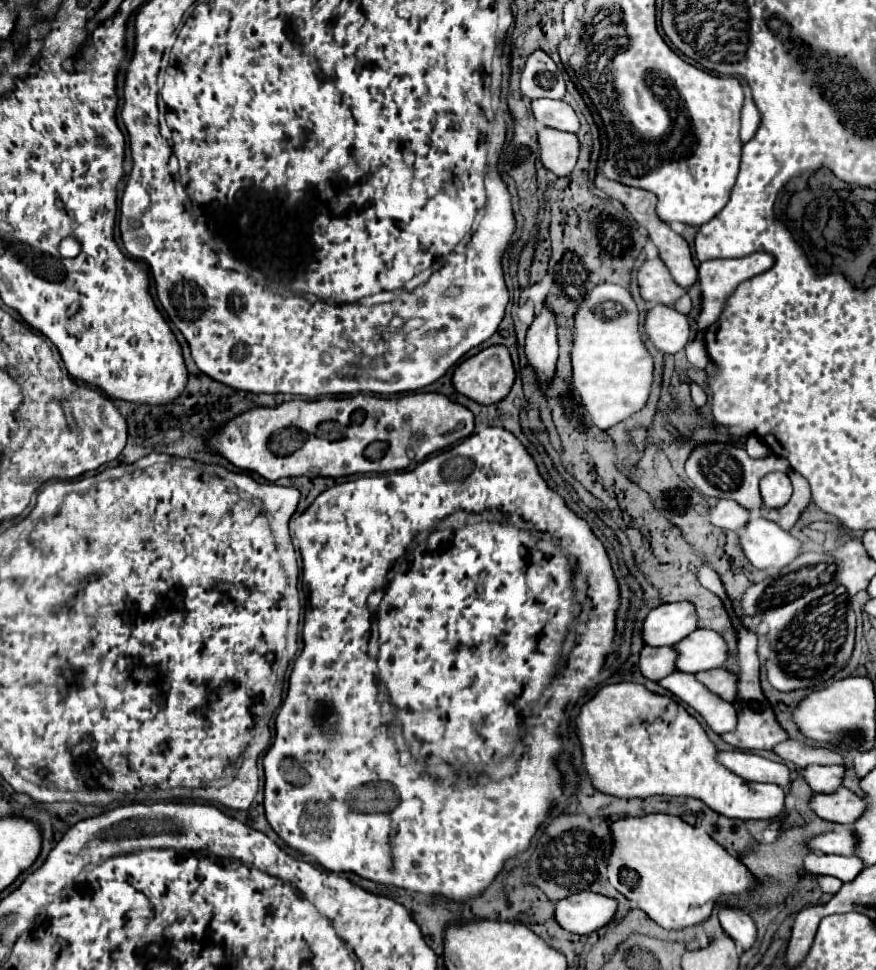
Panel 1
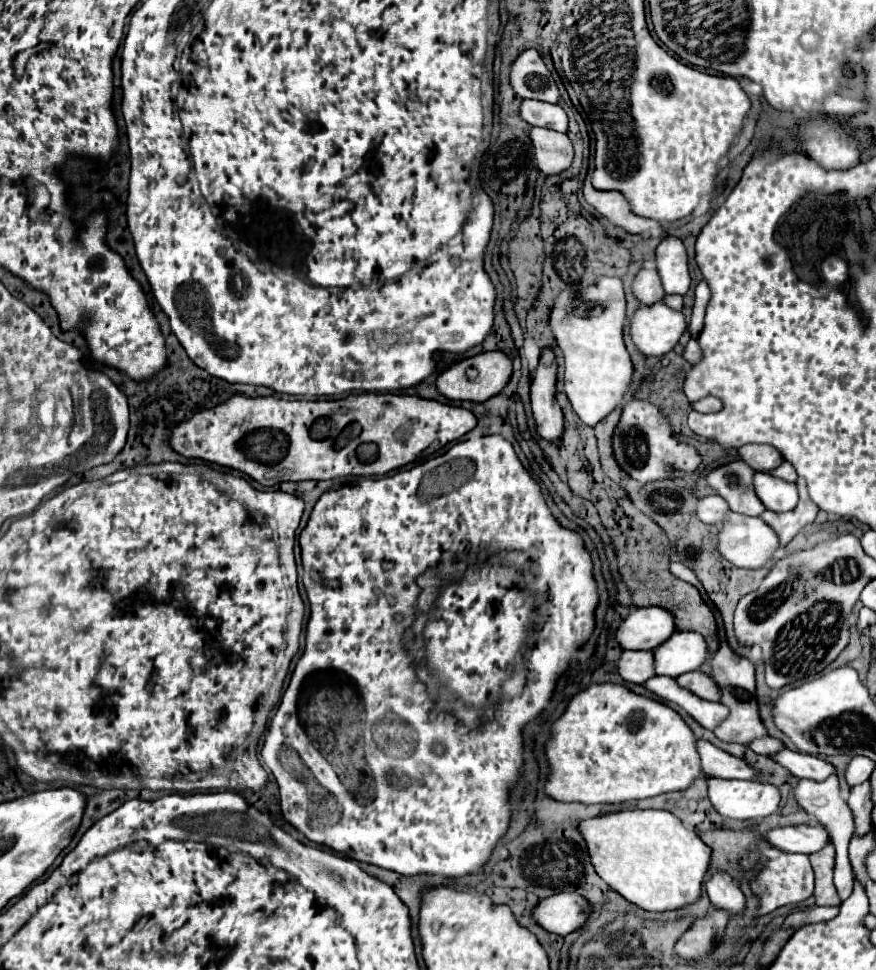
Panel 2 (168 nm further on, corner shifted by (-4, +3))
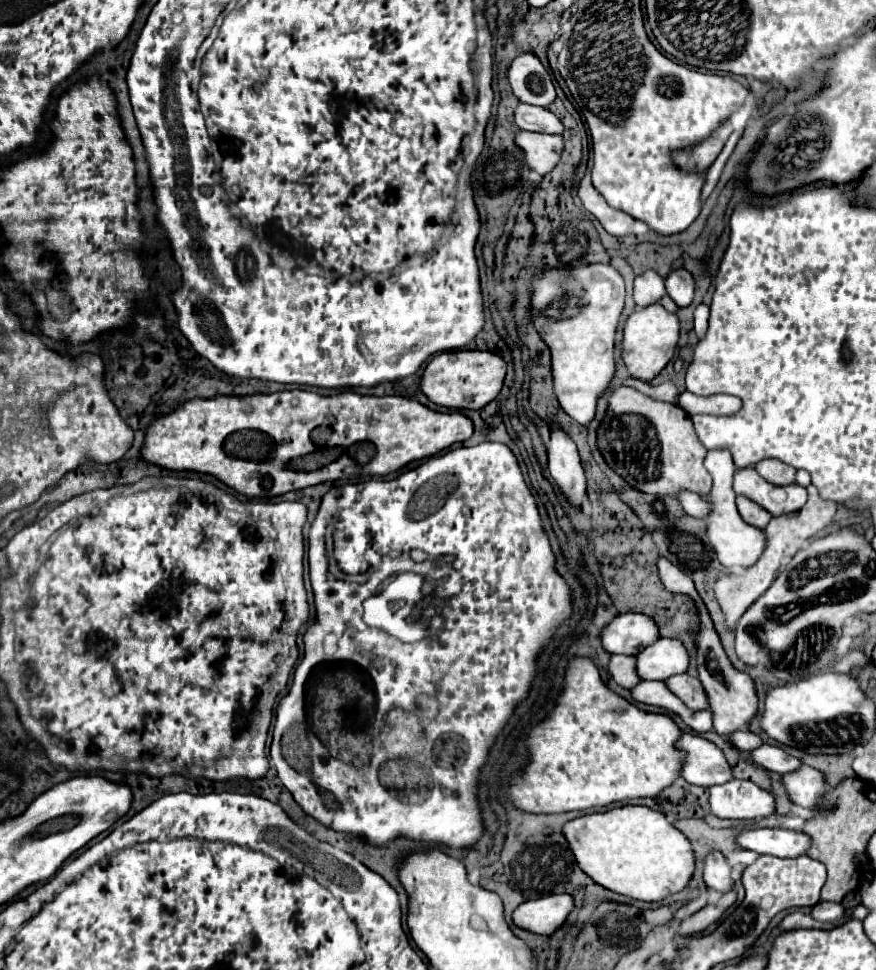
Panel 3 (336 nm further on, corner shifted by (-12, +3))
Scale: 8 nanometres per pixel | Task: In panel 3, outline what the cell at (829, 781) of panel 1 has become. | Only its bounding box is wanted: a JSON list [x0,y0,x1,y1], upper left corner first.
[749,745,801,775]

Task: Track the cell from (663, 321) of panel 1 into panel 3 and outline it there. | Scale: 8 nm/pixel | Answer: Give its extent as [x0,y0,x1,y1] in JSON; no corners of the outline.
[621,303,679,381]

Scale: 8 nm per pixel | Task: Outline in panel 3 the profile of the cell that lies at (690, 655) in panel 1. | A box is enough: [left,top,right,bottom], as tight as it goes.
[635,639,689,681]

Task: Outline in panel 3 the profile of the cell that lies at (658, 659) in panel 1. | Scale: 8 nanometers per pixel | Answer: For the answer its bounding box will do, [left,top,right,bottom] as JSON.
[609,655,639,689]

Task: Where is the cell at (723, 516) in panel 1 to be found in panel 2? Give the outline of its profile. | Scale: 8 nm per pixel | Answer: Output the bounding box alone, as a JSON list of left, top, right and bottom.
[697,495,731,525]

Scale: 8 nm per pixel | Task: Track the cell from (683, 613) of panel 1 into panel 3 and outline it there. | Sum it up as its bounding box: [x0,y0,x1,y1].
[601,613,659,655]

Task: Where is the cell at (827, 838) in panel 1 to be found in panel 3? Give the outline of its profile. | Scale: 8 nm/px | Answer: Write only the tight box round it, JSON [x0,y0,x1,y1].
[735,829,811,857]

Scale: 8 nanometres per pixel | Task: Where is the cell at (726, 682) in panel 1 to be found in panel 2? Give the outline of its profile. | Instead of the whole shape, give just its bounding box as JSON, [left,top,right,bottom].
[677,671,721,701]

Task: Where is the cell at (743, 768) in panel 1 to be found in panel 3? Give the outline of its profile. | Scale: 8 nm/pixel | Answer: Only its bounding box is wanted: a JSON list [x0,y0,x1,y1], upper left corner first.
[675,733,731,787]

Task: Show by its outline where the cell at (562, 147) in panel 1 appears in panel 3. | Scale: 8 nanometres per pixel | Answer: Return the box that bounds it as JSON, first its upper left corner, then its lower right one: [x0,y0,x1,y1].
[515,131,563,175]

